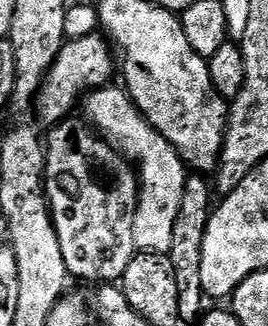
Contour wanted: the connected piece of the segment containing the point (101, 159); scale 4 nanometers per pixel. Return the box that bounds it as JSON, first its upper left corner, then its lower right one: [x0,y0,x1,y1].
[44,121,139,285]

